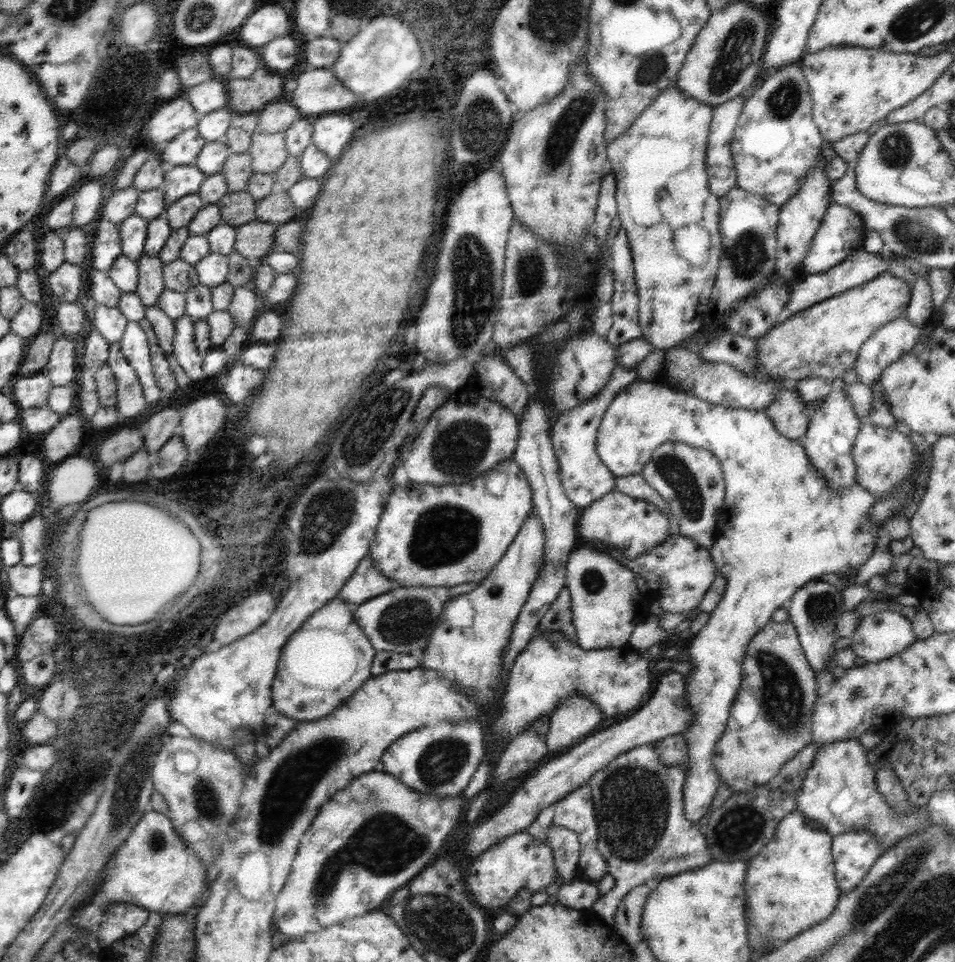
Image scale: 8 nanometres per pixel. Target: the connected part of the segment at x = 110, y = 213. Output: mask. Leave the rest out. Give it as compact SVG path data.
M136 187L117 189L107 202L103 203L99 218L120 225L126 217L135 214L134 209L141 191Z

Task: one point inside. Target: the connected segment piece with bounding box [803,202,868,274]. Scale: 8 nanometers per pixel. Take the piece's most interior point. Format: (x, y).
(841, 232)

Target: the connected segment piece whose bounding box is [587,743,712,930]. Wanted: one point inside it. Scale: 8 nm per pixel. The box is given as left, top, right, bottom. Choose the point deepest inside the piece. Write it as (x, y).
(644, 837)

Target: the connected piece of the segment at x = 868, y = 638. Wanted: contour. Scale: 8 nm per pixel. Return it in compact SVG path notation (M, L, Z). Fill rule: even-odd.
M885 609L862 617L847 642L858 657L875 663L905 651L916 639L912 623L902 613Z

